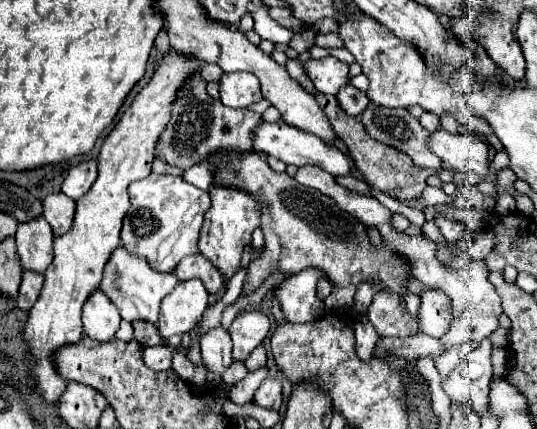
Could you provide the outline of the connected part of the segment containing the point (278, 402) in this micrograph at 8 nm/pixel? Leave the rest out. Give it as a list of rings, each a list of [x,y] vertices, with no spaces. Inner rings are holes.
[[[266,379],[254,393],[254,403],[266,409],[282,407],[282,385],[274,379]]]

